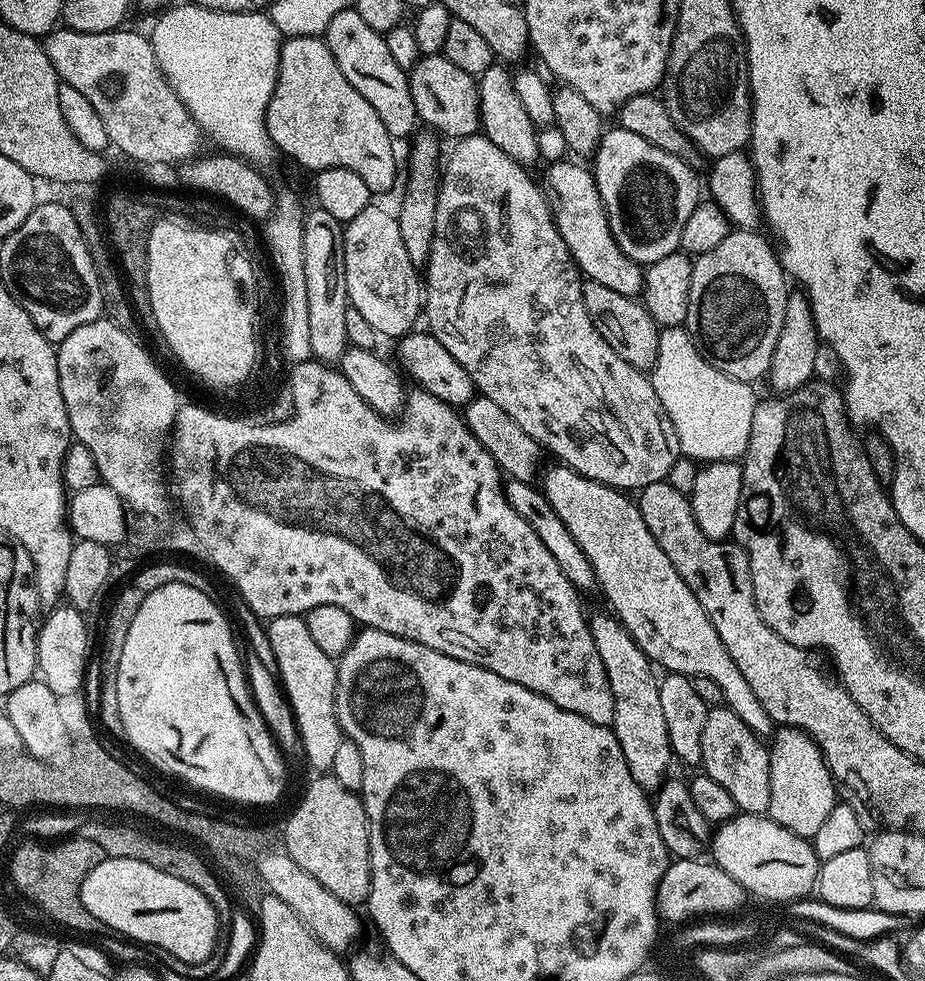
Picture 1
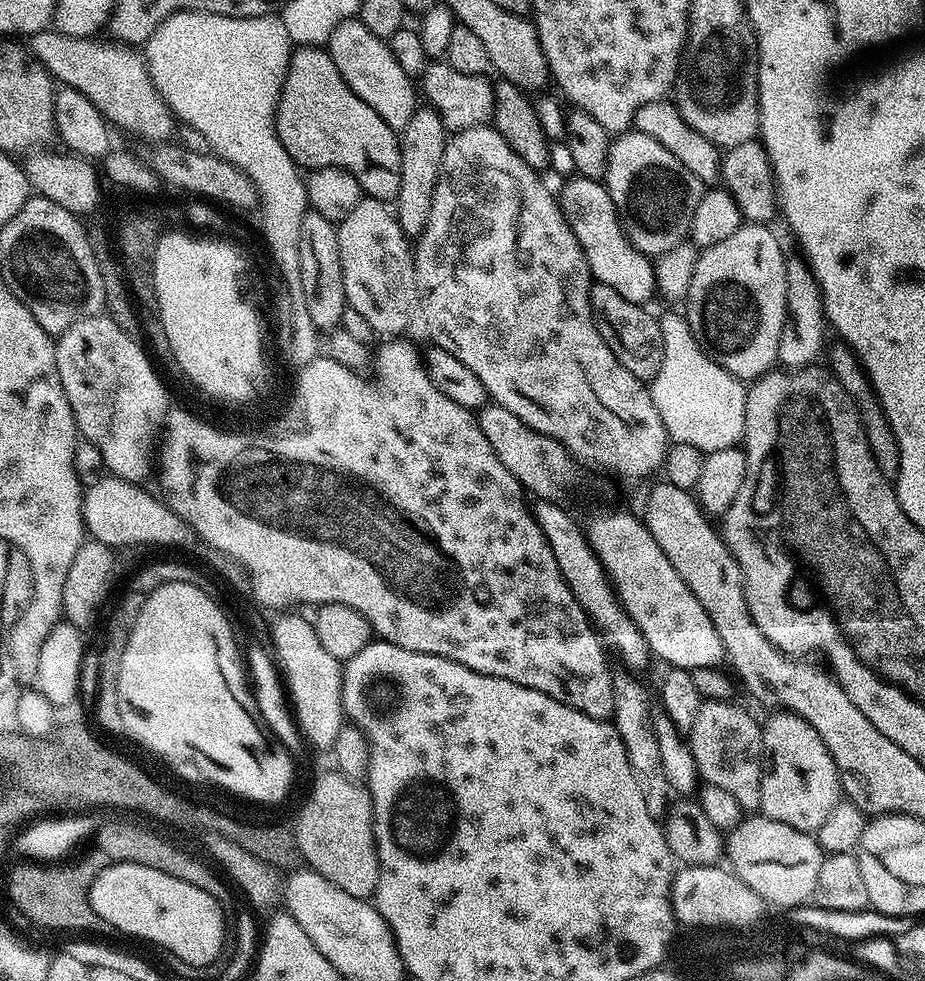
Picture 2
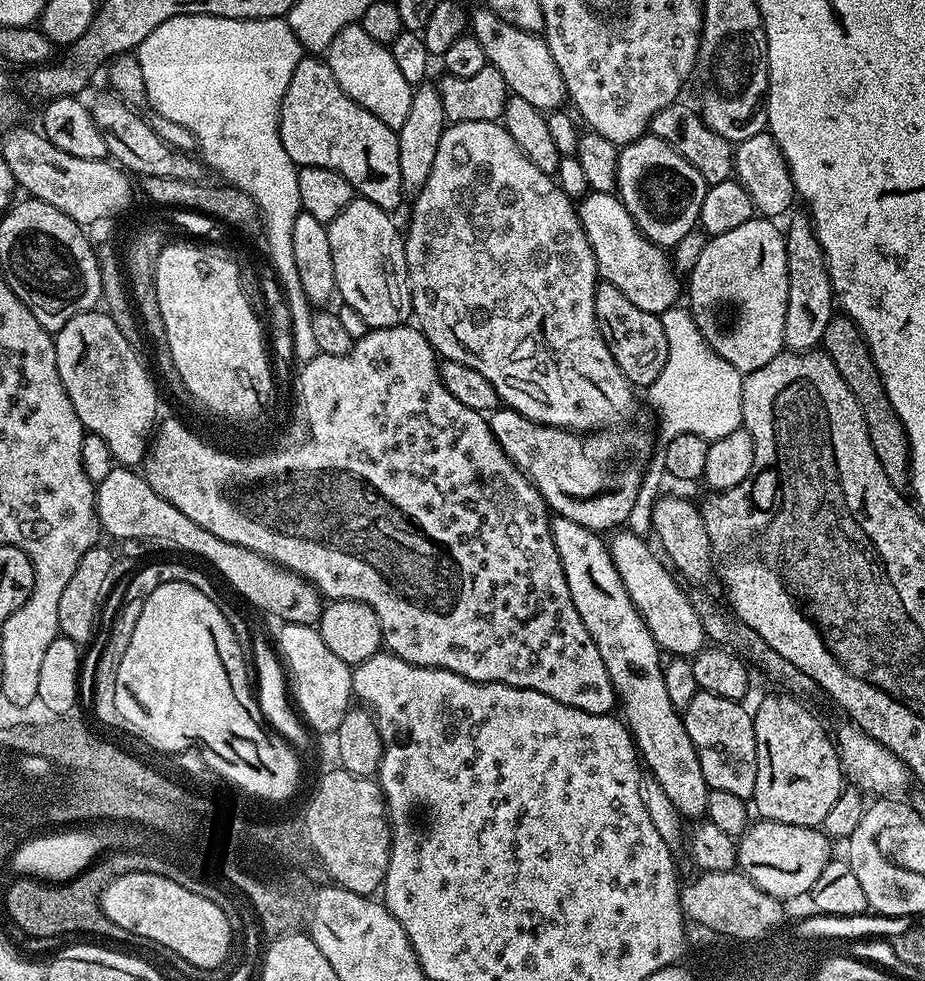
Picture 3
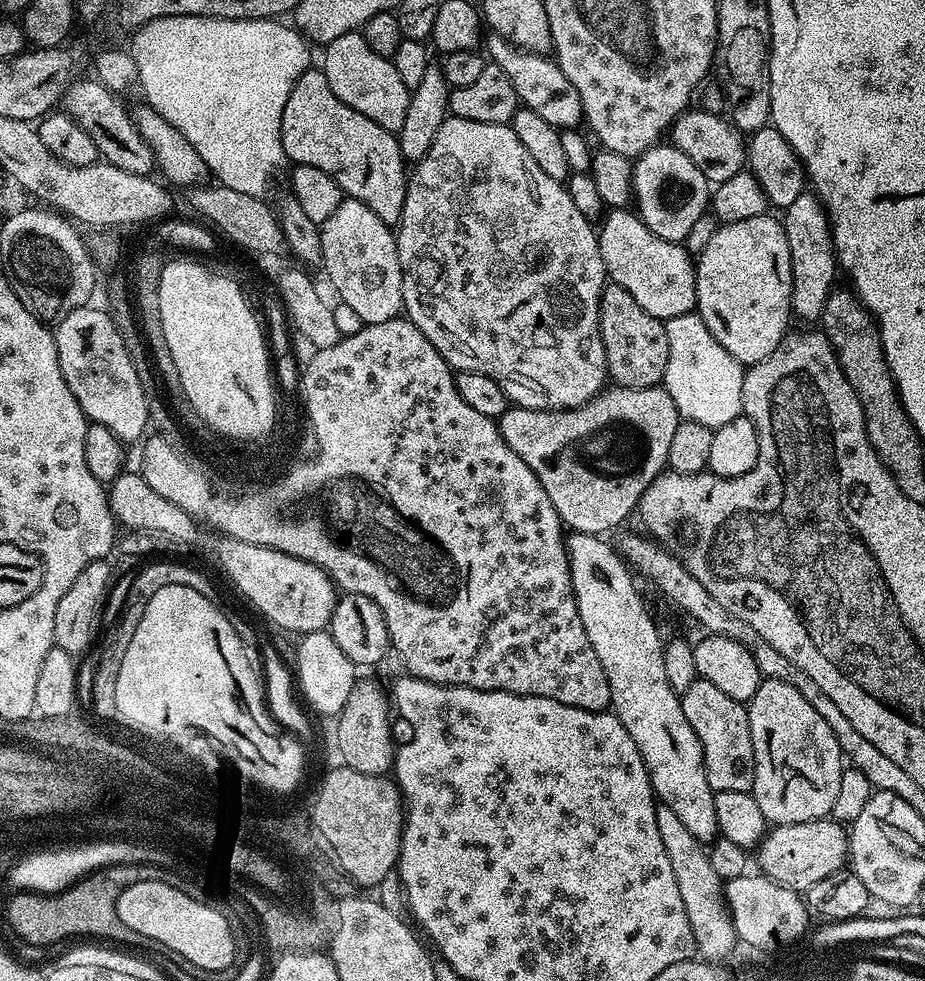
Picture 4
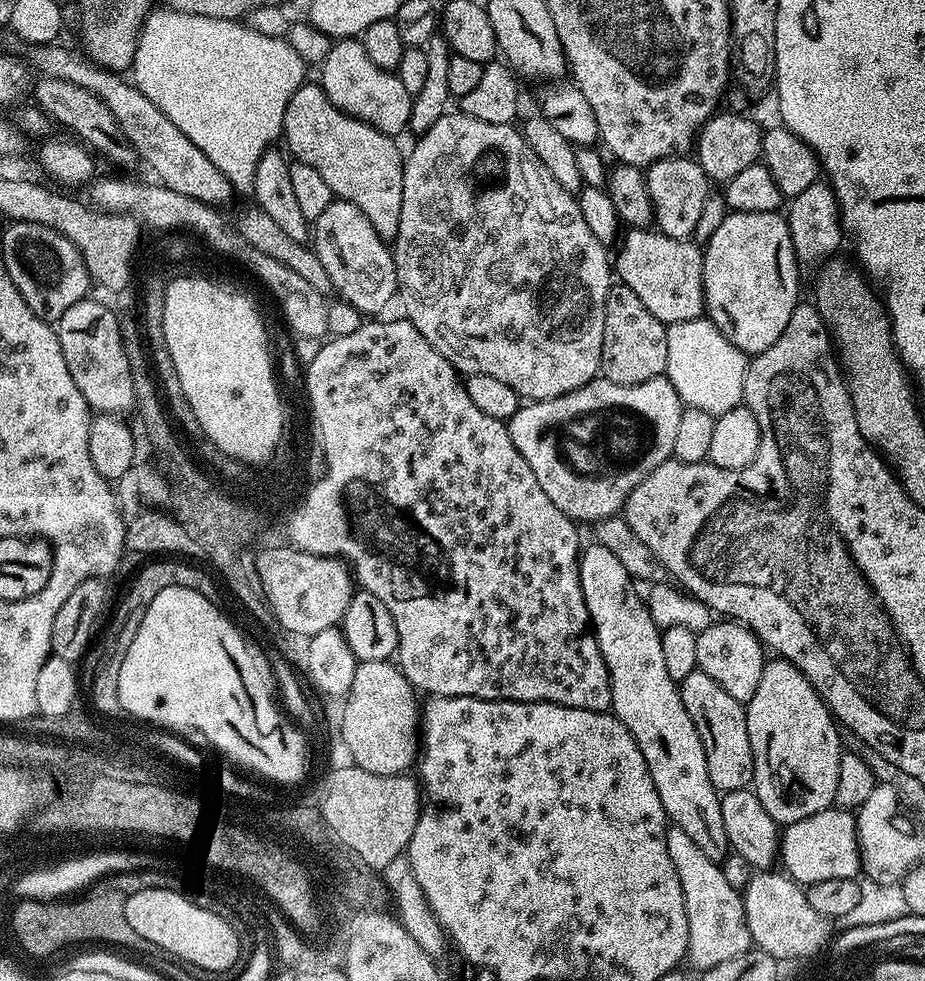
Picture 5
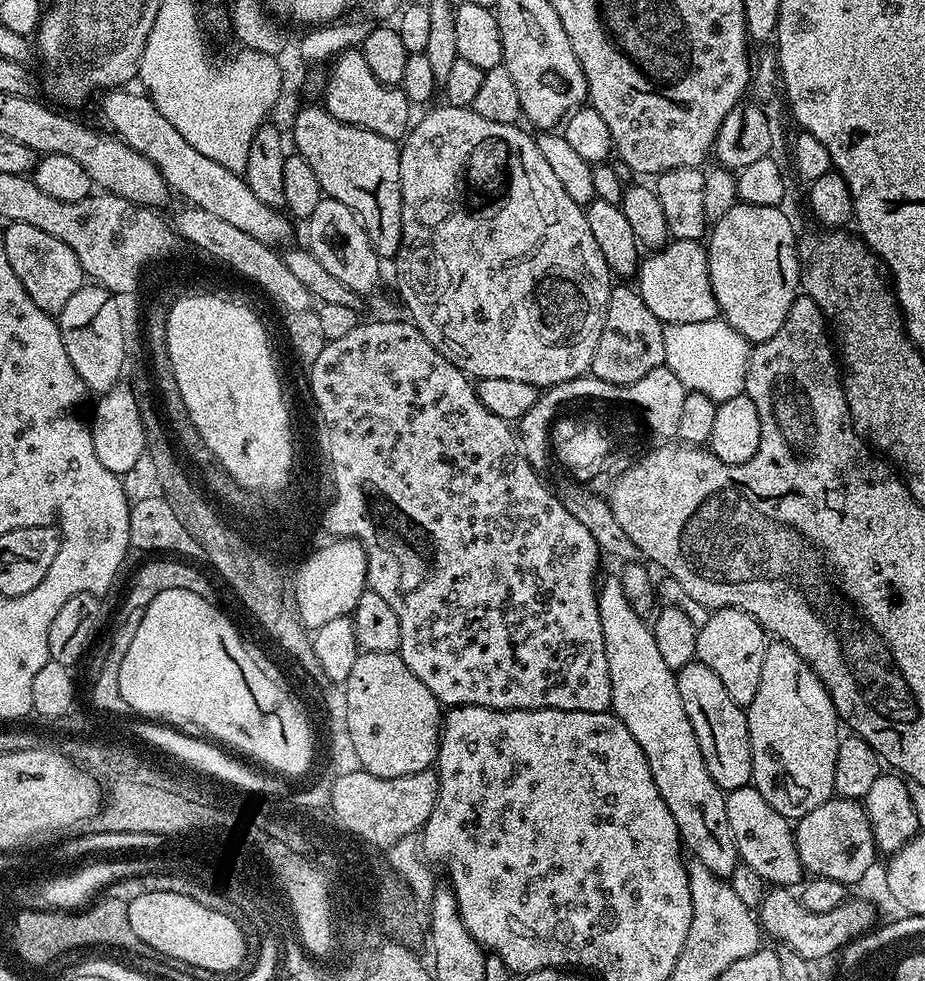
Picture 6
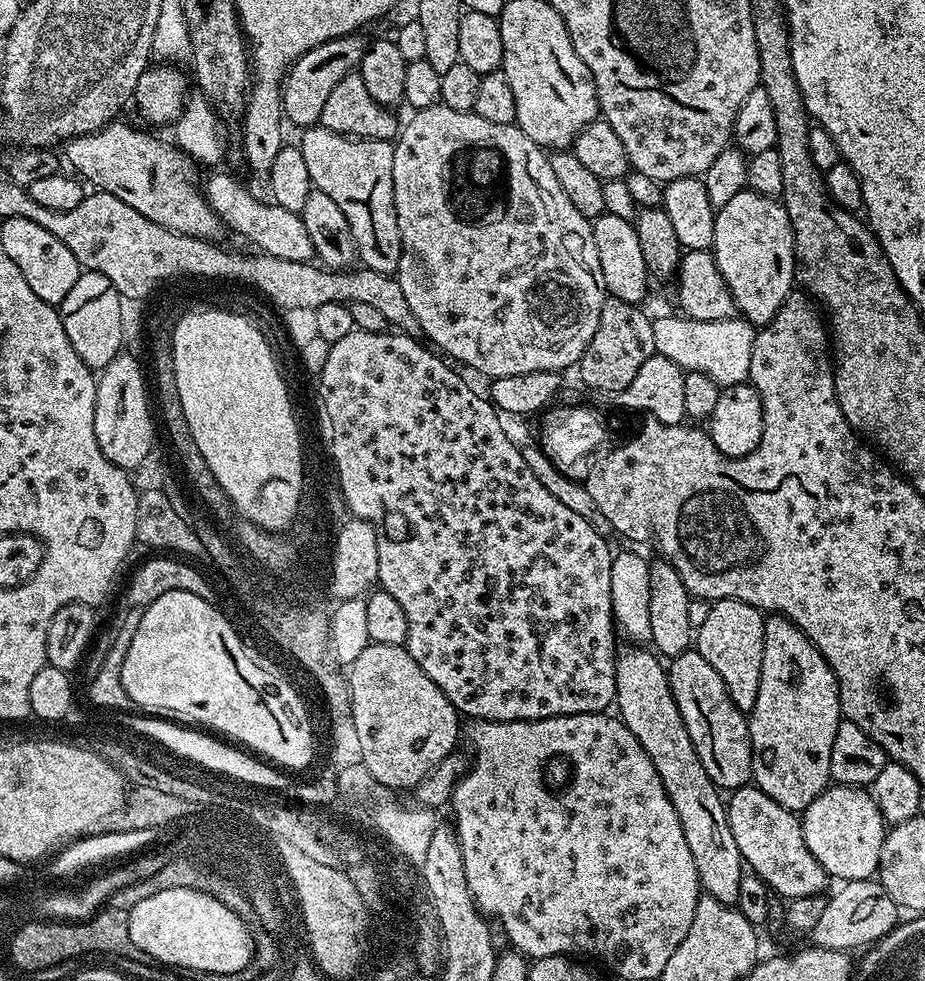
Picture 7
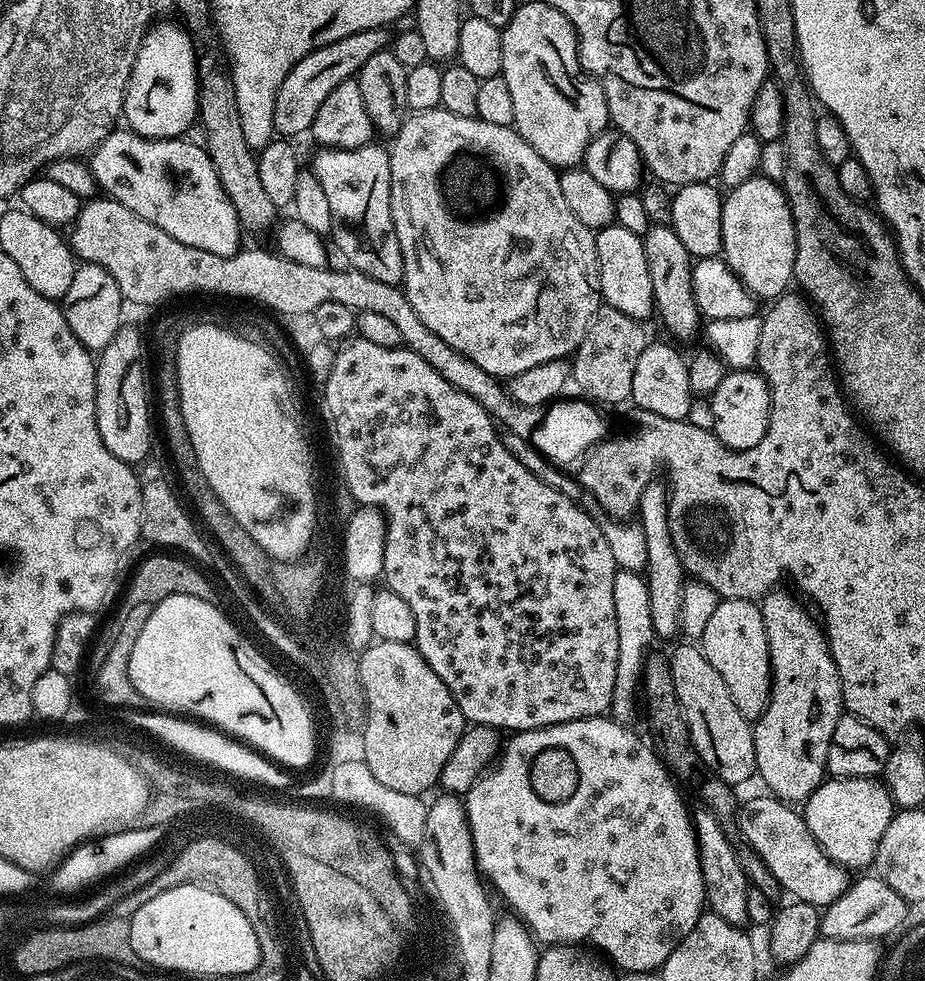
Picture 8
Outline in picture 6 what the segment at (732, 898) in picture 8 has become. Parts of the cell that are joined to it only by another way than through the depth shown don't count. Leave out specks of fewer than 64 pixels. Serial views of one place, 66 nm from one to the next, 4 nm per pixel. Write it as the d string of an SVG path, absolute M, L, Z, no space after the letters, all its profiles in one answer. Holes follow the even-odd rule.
M612 578L599 585L598 610L602 618L602 638L606 646L606 662L610 666L610 686L612 687L611 711L634 734L634 742L642 746L642 754L646 754L646 762L650 762L650 774L654 774L654 786L658 786L658 794L662 794L662 802L666 802L666 810L674 814L676 831L680 834L680 843L688 848L691 859L702 862L710 874L721 878L731 877L738 863L734 834L730 834L730 822L726 819L726 795L723 788L717 786L714 778L710 778L710 770L706 770L706 762L702 758L702 750L698 746L698 738L694 738L694 726L690 726L690 718L686 718L686 706L682 706L682 694L678 694L676 672L660 657L658 645L654 642L654 634L649 621L641 613L635 612L622 590L619 579Z

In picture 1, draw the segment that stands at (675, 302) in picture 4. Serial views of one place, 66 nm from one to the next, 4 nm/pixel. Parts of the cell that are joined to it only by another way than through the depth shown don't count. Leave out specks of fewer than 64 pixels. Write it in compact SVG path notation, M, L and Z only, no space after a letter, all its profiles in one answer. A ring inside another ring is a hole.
M568 158L549 163L548 173L542 179L548 209L552 211L558 234L562 234L562 242L566 242L570 254L576 259L577 268L587 279L602 282L602 286L618 290L618 294L639 297L644 291L644 268L622 254L618 242L614 242L604 203L598 194L596 177L580 164L583 163Z

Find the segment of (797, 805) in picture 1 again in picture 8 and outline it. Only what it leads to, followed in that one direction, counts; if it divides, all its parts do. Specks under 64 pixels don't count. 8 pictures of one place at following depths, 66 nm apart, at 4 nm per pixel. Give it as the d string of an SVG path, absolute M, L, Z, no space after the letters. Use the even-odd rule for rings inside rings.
M773 590L759 601L768 639L768 665L772 668L772 686L768 690L768 705L764 707L762 715L754 721L752 729L754 758L759 779L764 779L764 784L768 787L765 789L771 795L785 802L804 802L826 779L830 742L834 726L842 715L844 695L840 675L832 652L828 649L828 638L824 634L821 621L813 613L812 617L791 591L780 591Z

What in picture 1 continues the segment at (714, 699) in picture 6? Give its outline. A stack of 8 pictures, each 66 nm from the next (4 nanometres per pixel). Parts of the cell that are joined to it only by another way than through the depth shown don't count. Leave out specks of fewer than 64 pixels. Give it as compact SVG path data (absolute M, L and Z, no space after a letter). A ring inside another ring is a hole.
M716 706L702 726L703 775L714 778L734 798L740 812L767 813L770 806L770 758L769 749L761 737L756 736L727 706Z

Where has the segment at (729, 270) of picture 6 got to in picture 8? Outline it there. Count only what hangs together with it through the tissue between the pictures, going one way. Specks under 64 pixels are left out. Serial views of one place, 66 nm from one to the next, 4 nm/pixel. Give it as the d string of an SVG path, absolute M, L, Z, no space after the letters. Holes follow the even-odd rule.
M757 174L727 195L722 206L722 258L753 296L771 302L789 291L794 280L796 231L786 194L777 181Z

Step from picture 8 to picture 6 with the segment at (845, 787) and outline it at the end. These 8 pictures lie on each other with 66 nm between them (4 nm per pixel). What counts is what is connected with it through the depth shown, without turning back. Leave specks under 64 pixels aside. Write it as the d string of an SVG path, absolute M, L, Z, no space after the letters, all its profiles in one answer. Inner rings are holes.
M833 798L822 802L818 810L810 810L795 821L796 849L805 873L842 882L846 886L856 884L872 868L878 857L876 840L863 803L858 800Z

